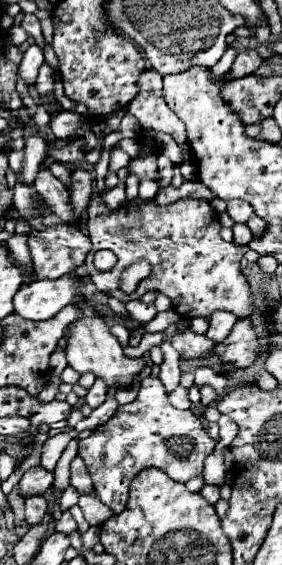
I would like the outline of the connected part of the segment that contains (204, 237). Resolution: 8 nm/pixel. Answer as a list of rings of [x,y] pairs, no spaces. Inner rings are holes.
[[[137,197],[115,211],[105,203],[99,203],[99,199],[93,199],[89,205],[87,229],[91,237],[91,251],[85,259],[87,273],[99,291],[109,293],[123,303],[139,299],[145,291],[161,291],[173,301],[173,309],[187,321],[193,317],[211,319],[213,311],[229,311],[237,317],[247,317],[255,309],[251,285],[239,269],[239,261],[249,247],[237,247],[221,239],[219,217],[205,199],[187,197],[167,207],[159,207],[155,201],[141,201]],[[101,249],[109,249],[117,255],[117,265],[111,273],[99,271],[93,265],[93,255]],[[142,259],[151,263],[153,273],[127,295],[119,289],[119,277],[128,266]]]

